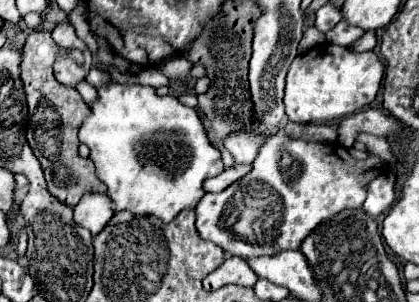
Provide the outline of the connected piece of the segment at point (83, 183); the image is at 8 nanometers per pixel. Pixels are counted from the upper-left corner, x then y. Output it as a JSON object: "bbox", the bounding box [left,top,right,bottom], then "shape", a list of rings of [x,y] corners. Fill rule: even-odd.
{"bbox":[22,30,106,206],"shape":[[[40,30],[32,32],[26,40],[24,48],[24,62],[22,62],[22,82],[28,102],[28,126],[26,126],[26,138],[30,142],[30,148],[34,150],[34,156],[42,164],[44,178],[48,182],[48,192],[58,198],[64,204],[76,206],[78,200],[86,192],[100,192],[106,194],[106,186],[98,180],[94,172],[94,162],[88,158],[78,156],[78,128],[82,120],[90,114],[90,108],[82,100],[82,96],[76,92],[76,88],[62,86],[56,82],[52,74],[52,64],[56,56],[60,54],[58,46],[54,44],[50,32]]]}

